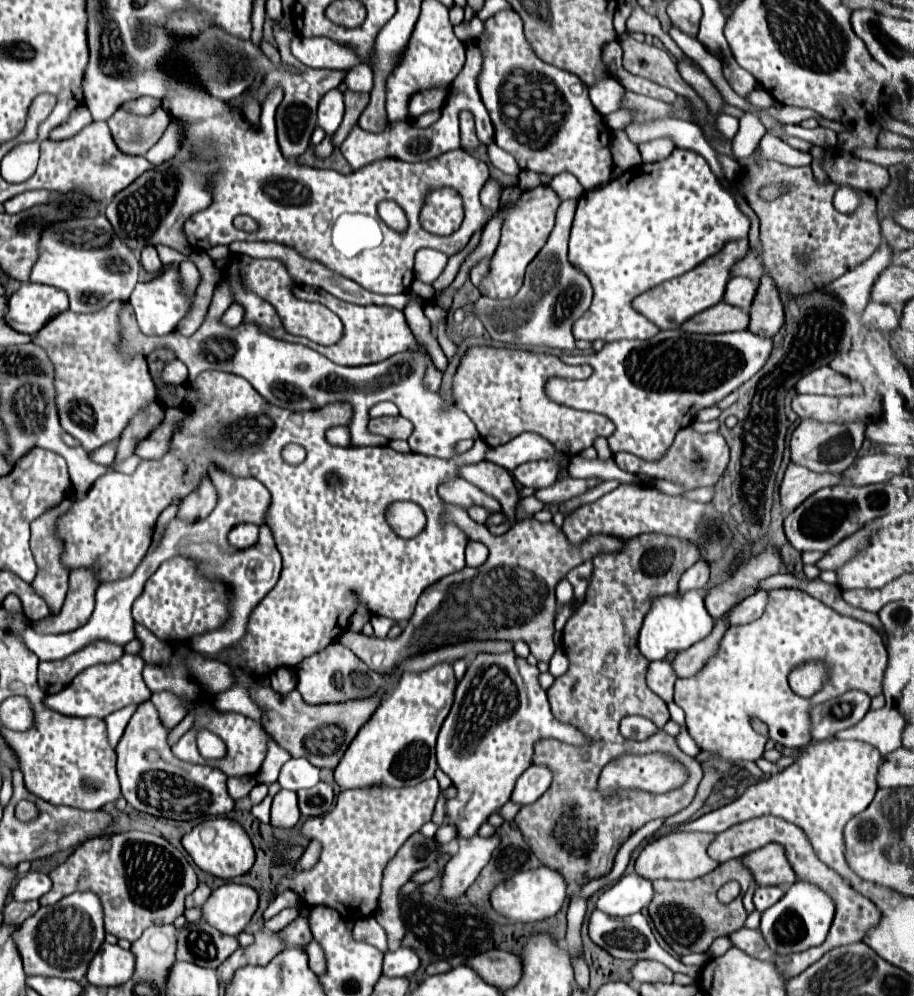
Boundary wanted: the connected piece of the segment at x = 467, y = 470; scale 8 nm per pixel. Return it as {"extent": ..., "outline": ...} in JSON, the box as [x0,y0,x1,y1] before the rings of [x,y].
{"extent":[461,462,519,534],"outline":[[[477,462],[477,464],[469,464],[461,468],[461,476],[471,482],[473,486],[477,486],[479,490],[484,491],[490,496],[496,498],[501,504],[503,514],[506,514],[507,520],[499,526],[491,526],[489,532],[493,534],[505,534],[509,530],[509,526],[516,520],[517,502],[519,494],[517,494],[517,486],[515,480],[511,476],[509,470],[493,464],[493,462]]]}

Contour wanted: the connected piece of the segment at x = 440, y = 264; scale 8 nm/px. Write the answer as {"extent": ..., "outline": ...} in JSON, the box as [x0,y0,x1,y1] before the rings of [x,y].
{"extent":[415,250,449,284],"outline":[[[419,250],[415,255],[415,278],[425,284],[433,284],[439,278],[439,272],[445,268],[447,260],[449,258],[437,250]]]}

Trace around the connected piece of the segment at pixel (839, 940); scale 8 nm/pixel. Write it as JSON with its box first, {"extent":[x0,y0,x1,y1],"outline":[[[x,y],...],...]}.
{"extent":[707,816,879,978],"outline":[[[759,816],[759,818],[751,818],[751,820],[745,820],[745,822],[739,822],[723,832],[719,832],[715,836],[715,840],[709,844],[707,848],[707,854],[717,860],[719,864],[721,862],[727,862],[731,858],[739,858],[743,854],[747,854],[749,850],[757,850],[765,846],[765,844],[777,843],[781,844],[785,848],[785,856],[793,868],[793,872],[797,874],[797,880],[803,880],[803,882],[809,882],[809,884],[815,884],[819,886],[823,892],[827,892],[833,902],[835,902],[835,918],[833,918],[833,928],[829,930],[829,936],[827,940],[817,946],[817,948],[809,948],[805,952],[799,952],[799,954],[793,954],[793,960],[789,958],[779,958],[779,956],[773,956],[765,944],[765,940],[761,940],[761,932],[753,932],[753,930],[747,930],[747,928],[741,928],[741,930],[735,930],[733,934],[729,934],[729,940],[735,948],[743,950],[745,954],[749,954],[751,958],[757,958],[757,960],[765,960],[765,962],[773,962],[777,966],[777,970],[781,972],[781,976],[787,976],[787,978],[793,978],[797,974],[801,974],[807,966],[811,966],[813,962],[817,962],[825,952],[829,952],[831,948],[835,946],[845,946],[845,944],[853,944],[853,942],[861,942],[863,940],[863,934],[873,928],[877,922],[879,922],[879,910],[877,906],[861,896],[859,892],[855,892],[841,876],[837,876],[837,872],[833,872],[831,868],[825,868],[825,864],[821,864],[821,860],[817,860],[813,848],[809,848],[809,842],[805,840],[805,834],[801,832],[801,828],[789,824],[787,820],[783,818],[775,818],[775,816]]]}

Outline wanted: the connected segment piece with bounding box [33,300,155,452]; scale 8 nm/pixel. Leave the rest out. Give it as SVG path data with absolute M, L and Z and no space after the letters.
M113 300L111 304L93 314L75 314L71 310L65 310L53 320L49 320L49 324L45 324L45 328L41 328L33 336L33 344L41 346L47 352L55 368L53 384L55 384L55 402L61 428L67 434L71 434L87 452L111 440L117 440L125 424L131 420L131 416L155 400L155 384L147 370L145 356L135 354L133 358L123 358L121 354L123 328L119 322L119 312L121 312L121 300Z

